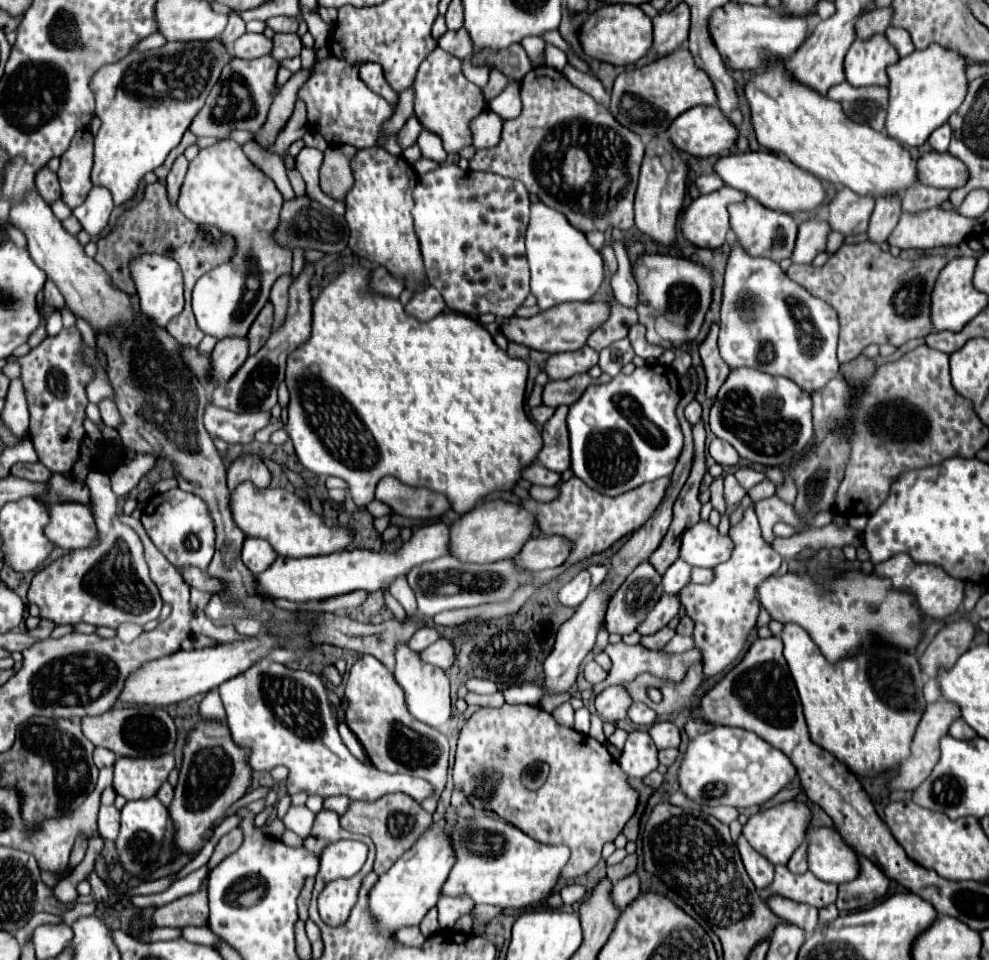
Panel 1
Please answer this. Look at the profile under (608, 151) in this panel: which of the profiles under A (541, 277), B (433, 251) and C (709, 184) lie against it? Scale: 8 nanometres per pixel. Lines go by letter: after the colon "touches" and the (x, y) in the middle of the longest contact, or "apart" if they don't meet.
A: touches (563, 215)
B: touches (503, 176)
C: apart

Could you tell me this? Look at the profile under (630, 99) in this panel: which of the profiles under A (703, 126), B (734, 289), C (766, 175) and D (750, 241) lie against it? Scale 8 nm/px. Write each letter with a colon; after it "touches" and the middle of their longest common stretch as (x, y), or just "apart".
A: touches (687, 110)
B: apart
C: apart
D: apart

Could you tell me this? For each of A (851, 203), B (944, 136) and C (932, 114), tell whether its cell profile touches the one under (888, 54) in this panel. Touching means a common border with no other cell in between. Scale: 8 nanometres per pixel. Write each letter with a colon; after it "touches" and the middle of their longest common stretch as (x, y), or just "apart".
A: apart
B: apart
C: touches (887, 72)

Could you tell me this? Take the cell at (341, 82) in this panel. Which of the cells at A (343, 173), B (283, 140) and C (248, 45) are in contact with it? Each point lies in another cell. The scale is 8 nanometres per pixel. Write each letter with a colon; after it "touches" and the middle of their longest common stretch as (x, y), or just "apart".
A: touches (344, 143)
B: touches (305, 112)
C: apart

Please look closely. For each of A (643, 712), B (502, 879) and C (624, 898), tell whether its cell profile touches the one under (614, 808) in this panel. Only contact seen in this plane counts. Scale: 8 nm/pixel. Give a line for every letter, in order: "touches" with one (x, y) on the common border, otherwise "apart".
A: apart
B: touches (543, 842)
C: apart

